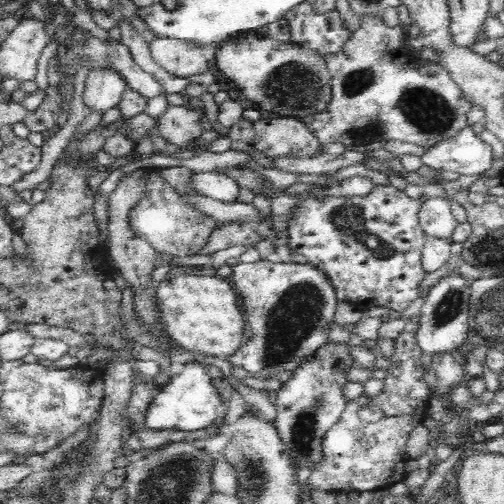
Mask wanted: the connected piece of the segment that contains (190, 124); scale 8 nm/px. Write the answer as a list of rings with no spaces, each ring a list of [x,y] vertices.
[[[168,105],[159,116],[156,128],[170,142],[171,147],[186,148],[198,139],[201,129],[201,115],[188,106]]]

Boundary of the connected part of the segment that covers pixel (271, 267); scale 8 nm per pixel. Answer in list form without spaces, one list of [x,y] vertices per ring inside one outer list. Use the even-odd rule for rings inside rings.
[[[267,260],[239,263],[232,270],[234,290],[242,300],[248,334],[245,335],[244,342],[226,358],[230,364],[240,366],[250,374],[243,382],[256,386],[259,380],[276,378],[276,374],[282,372],[294,373],[301,364],[314,360],[319,348],[329,341],[329,327],[335,322],[337,311],[336,293],[326,274],[310,263],[274,263]]]

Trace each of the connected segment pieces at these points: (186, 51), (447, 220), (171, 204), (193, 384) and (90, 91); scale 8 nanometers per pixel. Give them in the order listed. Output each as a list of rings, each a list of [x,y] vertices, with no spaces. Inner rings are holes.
[[[156,38],[149,43],[149,51],[160,68],[179,77],[190,77],[209,70],[202,47],[189,41]]]
[[[428,198],[419,212],[419,225],[426,236],[451,238],[459,222],[455,219],[448,198]]]
[[[156,170],[147,172],[147,188],[143,197],[140,205],[131,213],[131,228],[136,237],[144,238],[160,255],[184,257],[198,254],[216,228],[214,219],[180,203],[180,194]]]
[[[202,361],[186,362],[182,372],[170,377],[161,391],[158,393],[146,416],[146,428],[162,430],[172,428],[176,430],[200,430],[206,429],[218,417],[216,410],[222,402],[216,386],[212,383],[212,378],[208,376],[208,364]]]
[[[102,68],[88,73],[83,88],[83,104],[89,113],[108,112],[116,108],[127,89],[125,80],[117,72]]]

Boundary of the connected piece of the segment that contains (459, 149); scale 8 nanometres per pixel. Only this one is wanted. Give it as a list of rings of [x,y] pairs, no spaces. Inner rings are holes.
[[[467,126],[454,136],[427,148],[421,159],[422,164],[430,169],[474,176],[491,168],[493,153],[492,147]]]

